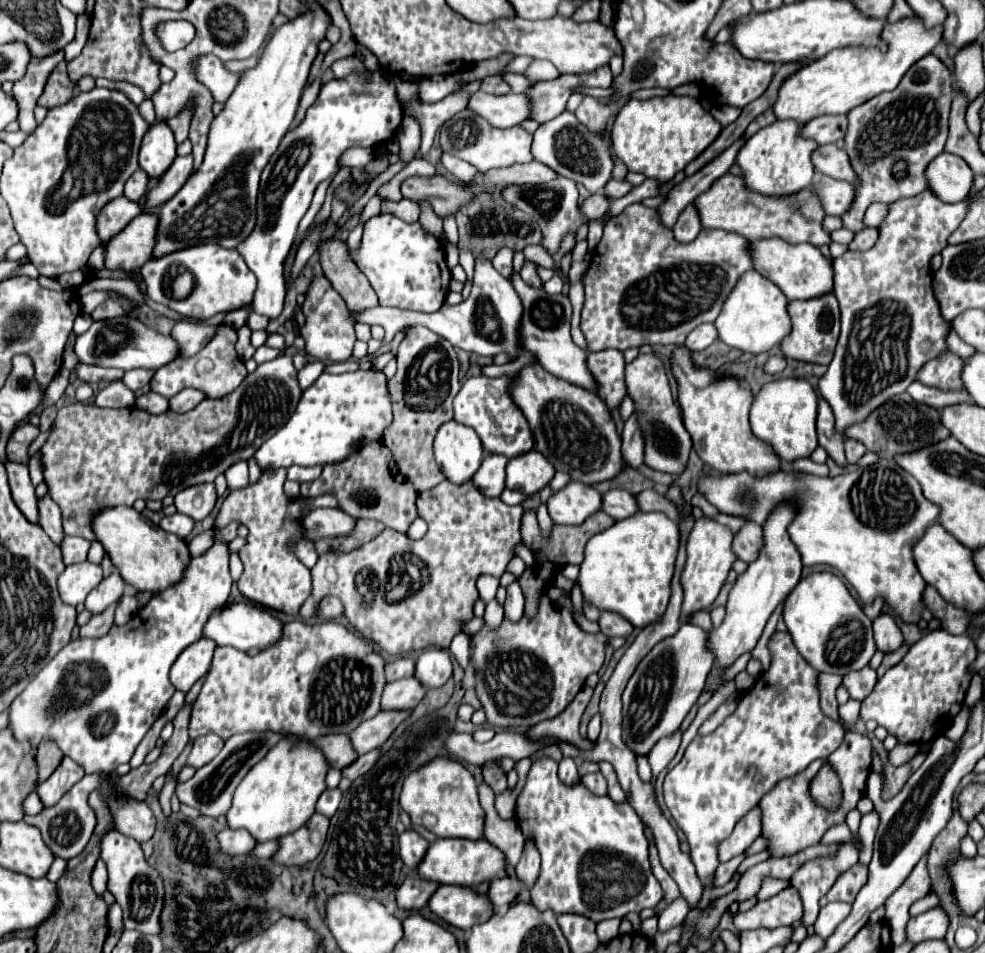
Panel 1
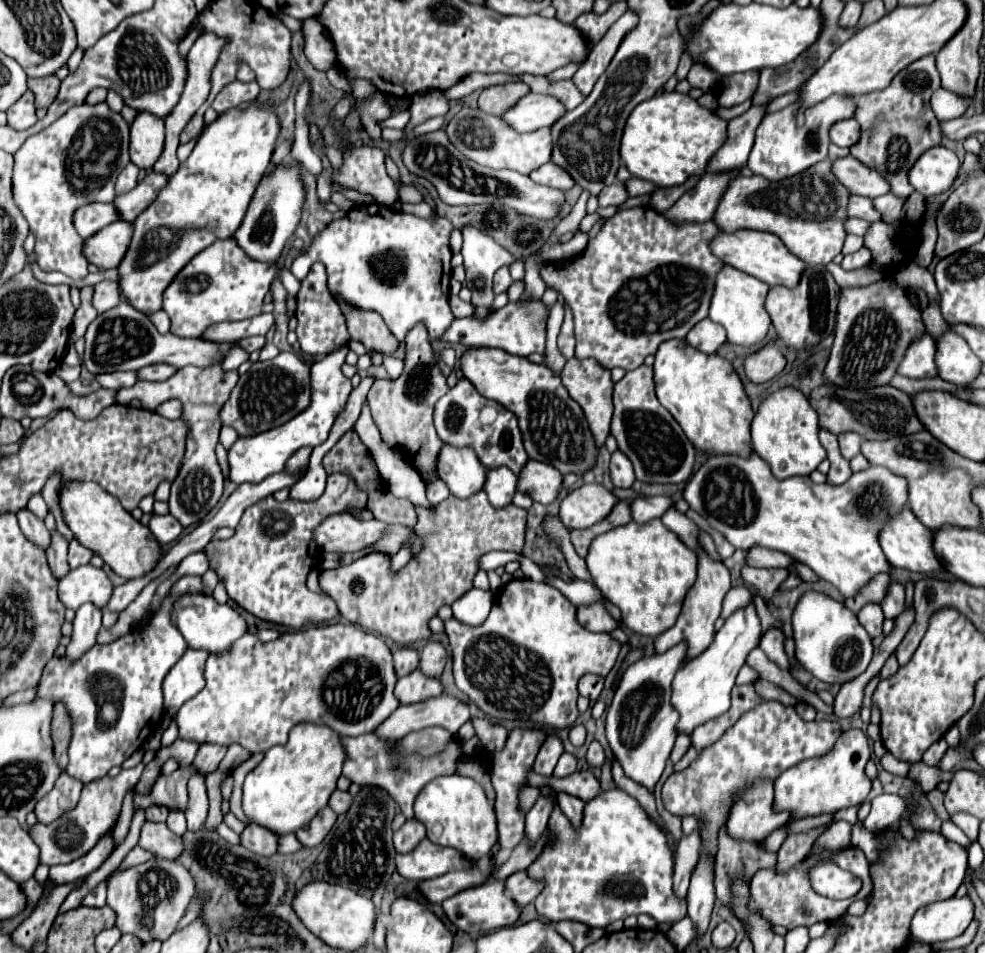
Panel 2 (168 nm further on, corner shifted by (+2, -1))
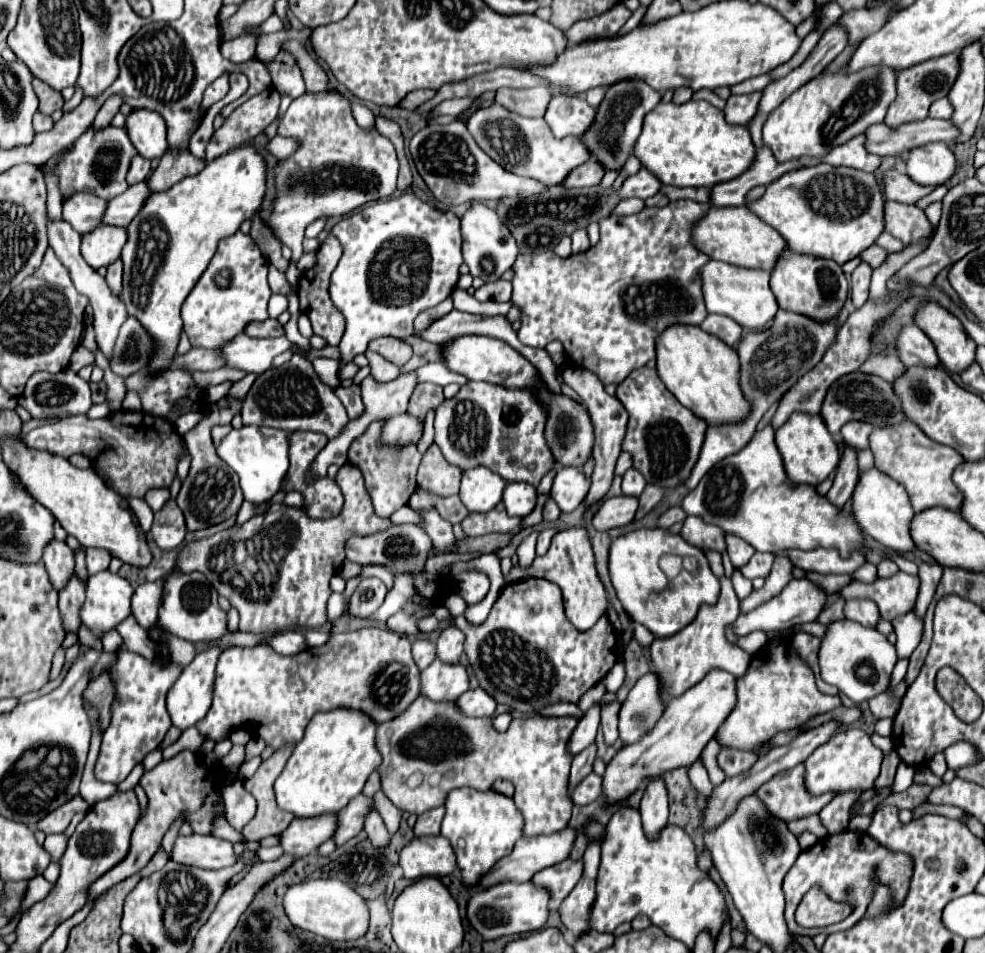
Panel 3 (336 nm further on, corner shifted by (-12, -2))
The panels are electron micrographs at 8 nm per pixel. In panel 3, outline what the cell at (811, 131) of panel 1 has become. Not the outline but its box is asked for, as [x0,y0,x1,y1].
[866,118,958,156]

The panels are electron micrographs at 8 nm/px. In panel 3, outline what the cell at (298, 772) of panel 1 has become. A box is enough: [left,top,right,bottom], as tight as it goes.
[274,710,380,818]

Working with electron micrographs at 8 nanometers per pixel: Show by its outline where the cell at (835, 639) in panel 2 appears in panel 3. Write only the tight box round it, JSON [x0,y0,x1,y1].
[820,620,896,704]

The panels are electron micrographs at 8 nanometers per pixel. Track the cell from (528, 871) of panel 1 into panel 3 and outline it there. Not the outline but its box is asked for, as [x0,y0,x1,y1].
[570,742,596,790]

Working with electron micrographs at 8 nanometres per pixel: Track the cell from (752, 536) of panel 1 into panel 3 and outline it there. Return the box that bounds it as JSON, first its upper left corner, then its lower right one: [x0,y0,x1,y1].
[784,550,866,574]

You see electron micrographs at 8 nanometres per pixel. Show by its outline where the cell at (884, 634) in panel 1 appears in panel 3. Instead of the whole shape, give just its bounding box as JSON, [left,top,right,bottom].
[844,600,880,628]

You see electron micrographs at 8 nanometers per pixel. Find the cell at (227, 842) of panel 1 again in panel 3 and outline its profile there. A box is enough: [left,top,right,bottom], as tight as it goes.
[282,814,338,856]

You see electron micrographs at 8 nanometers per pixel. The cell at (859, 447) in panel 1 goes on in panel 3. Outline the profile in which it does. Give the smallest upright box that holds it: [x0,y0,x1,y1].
[840,422,872,448]

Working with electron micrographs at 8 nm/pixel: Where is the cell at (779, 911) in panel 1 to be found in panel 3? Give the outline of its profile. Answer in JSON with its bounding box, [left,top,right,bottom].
[784,830,914,936]

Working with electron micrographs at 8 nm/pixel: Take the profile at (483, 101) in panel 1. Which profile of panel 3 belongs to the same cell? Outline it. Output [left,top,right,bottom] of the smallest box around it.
[544,96,596,138]

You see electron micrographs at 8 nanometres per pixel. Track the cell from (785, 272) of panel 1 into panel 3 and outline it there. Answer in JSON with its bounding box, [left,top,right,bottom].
[692,206,786,270]

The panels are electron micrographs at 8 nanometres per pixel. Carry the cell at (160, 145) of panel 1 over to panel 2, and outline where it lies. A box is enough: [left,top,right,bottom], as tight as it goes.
[130,111,164,169]

